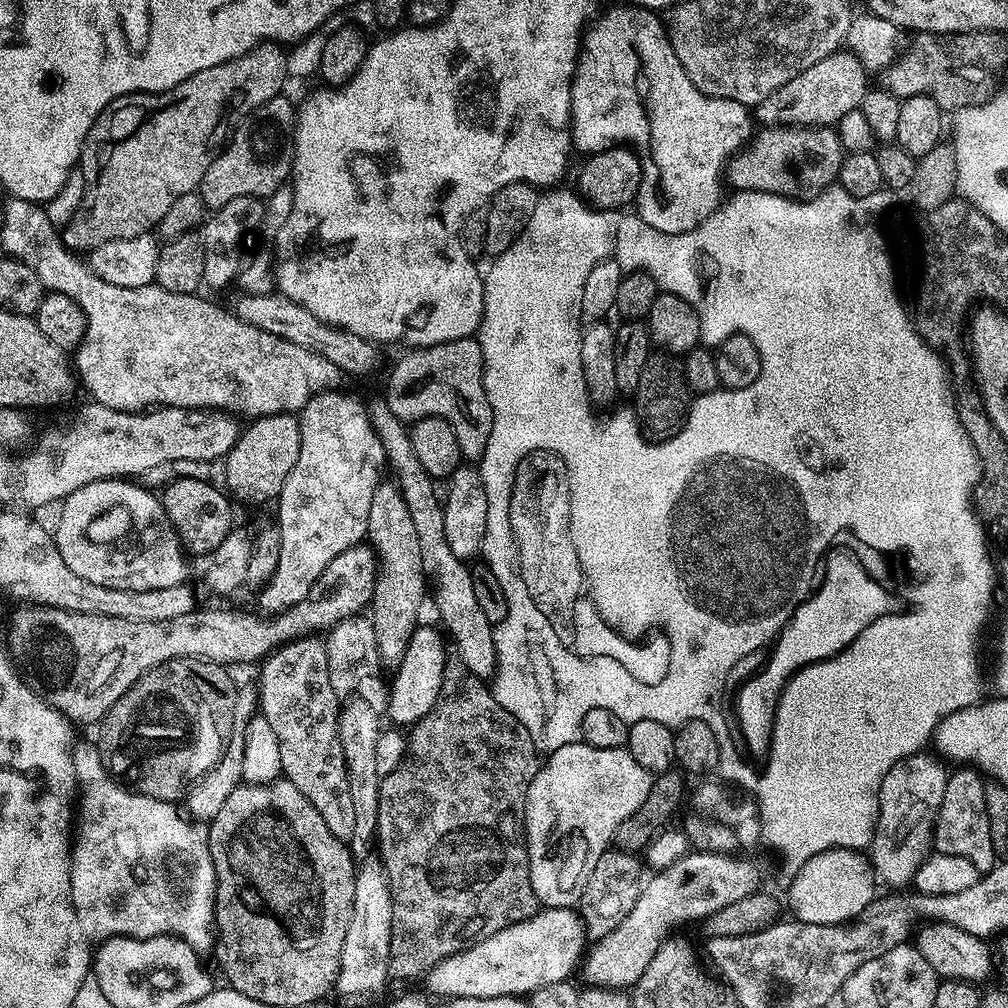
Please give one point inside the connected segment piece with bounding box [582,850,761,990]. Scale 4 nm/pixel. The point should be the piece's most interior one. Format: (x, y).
(697, 885)

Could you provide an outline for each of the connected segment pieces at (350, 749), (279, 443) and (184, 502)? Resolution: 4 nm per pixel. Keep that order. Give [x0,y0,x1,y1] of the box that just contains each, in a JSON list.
[[338,699,382,854],[223,412,302,504],[162,478,234,557]]

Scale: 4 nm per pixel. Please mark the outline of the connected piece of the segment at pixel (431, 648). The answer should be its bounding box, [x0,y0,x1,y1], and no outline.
[388,627,450,725]

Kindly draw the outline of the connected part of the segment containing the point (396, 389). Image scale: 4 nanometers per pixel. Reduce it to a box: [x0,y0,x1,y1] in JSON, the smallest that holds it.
[382,339,494,462]

